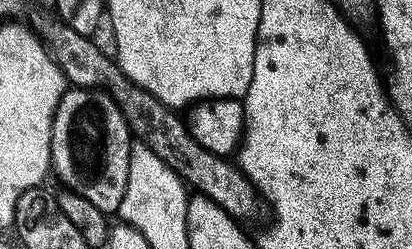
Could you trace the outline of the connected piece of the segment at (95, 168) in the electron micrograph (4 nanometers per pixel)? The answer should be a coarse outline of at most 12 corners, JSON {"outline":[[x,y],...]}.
{"outline":[[65,88],[52,120],[60,185],[112,215],[134,138],[103,89]]}

